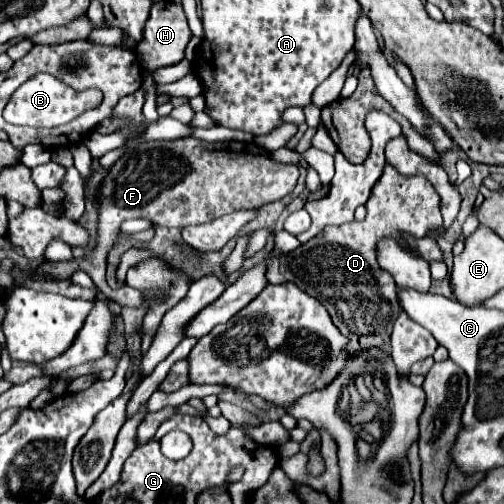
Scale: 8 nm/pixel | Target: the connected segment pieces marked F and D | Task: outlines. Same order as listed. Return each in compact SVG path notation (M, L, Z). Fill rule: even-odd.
M183 137L175 141L161 141L161 143L139 143L131 151L125 151L109 169L101 183L101 191L97 197L97 211L99 211L99 239L97 247L93 247L89 253L83 257L73 257L71 261L59 261L59 263L43 263L37 271L41 273L53 273L59 279L67 279L71 273L83 269L87 271L93 281L97 283L100 291L123 305L139 308L143 304L139 290L125 286L117 292L112 290L106 281L107 255L115 243L117 227L125 219L147 219L155 225L165 225L165 227L187 227L187 225L201 225L209 223L213 219L219 219L227 213L241 211L241 209L259 209L265 203L283 199L289 195L299 179L299 163L279 163L273 159L271 151L261 149L261 147L247 147L245 143L239 141L223 141L223 143L205 143L195 137Z
M387 165L365 207L367 214L363 223L325 227L323 233L299 245L295 251L273 257L267 267L267 277L269 283L275 285L295 283L305 293L319 293L319 301L325 305L339 331L351 335L351 349L389 349L389 335L401 313L401 305L397 303L397 283L377 263L377 243L381 239L397 239L405 251L417 255L403 235L423 239L429 237L429 231L441 227L439 195L423 175L405 177Z

